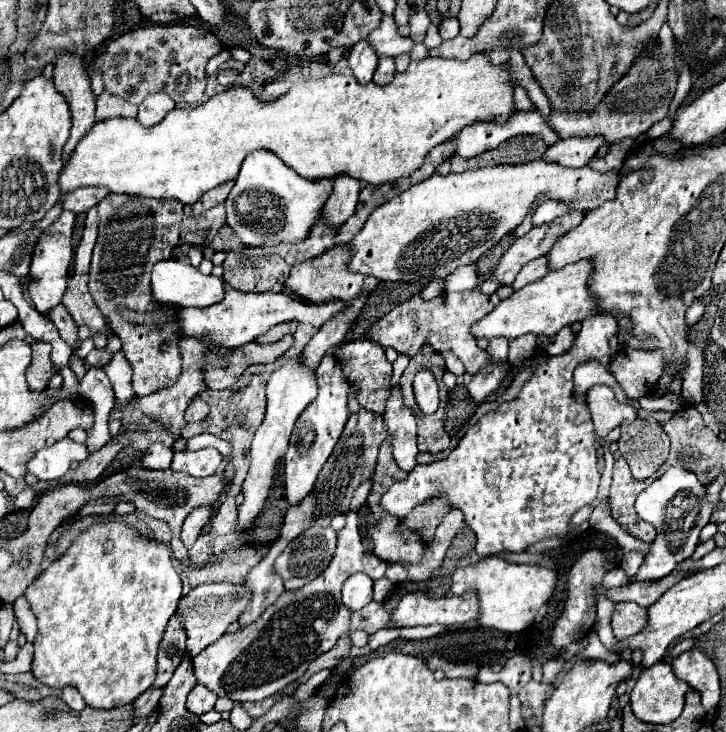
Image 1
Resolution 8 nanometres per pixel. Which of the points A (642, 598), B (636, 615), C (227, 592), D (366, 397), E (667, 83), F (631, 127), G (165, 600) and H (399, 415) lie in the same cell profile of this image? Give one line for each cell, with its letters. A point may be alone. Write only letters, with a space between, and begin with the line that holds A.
A
B
C
D
E F
G
H

